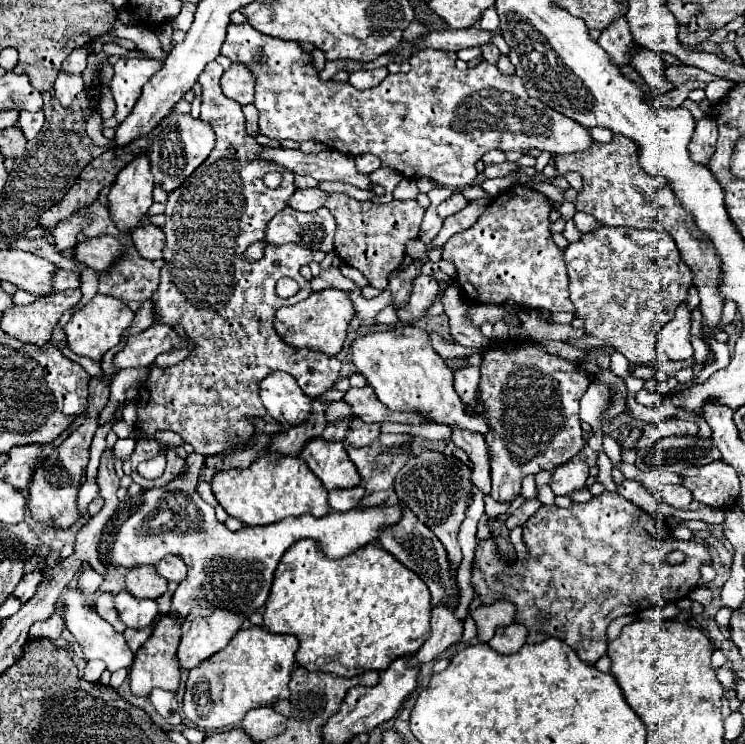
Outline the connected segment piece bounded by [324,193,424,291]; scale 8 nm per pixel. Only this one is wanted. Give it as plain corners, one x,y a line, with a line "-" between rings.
332,193
324,207
334,215
336,221
336,241
334,251
346,263
356,267
372,287
384,291
388,285
388,273
392,273
404,257
404,245
418,237
418,227
424,217
424,209
416,201
390,201
372,203
356,201
342,193

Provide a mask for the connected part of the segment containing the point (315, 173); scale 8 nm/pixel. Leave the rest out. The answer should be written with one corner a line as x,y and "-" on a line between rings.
264,147
262,151
264,159
272,159
274,163
280,163
288,167
296,175
310,175
314,179
326,179
326,181
344,181
350,185
356,185
360,189
370,191
372,181
368,175
360,173
354,165
354,157
348,157
340,151
320,151
314,155
306,155
300,149
270,149

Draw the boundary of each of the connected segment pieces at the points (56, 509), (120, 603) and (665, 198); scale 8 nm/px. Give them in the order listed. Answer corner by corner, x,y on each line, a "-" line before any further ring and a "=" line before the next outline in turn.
152,301
144,303
138,311
136,311
136,317
134,317
134,323
124,331
122,335
122,341
112,347
112,351
106,353
106,357
100,361
100,367
102,367
102,377
92,377
90,381
90,397
88,397
88,413
86,413
86,421
84,425
74,431
60,447
52,449
48,459
44,459
44,463
40,463
40,467
36,467
36,475
32,477
32,483
30,483
30,501
28,501
28,509
32,513
32,519
42,523
42,525
52,525
52,527
58,527
58,529
68,529
72,527
78,519
80,519
80,511
78,511
78,491
80,491
80,485
86,481
86,467
88,467
88,449
90,449
90,441
96,433
96,419
98,419
98,413
100,409
108,403
108,395
110,395
110,381
112,377
116,375
114,371
114,365
112,365
112,359
118,351
124,349
124,343
128,337
132,335
138,335
142,333
144,329
148,329
152,325
=
122,591
114,597
116,609
120,619
126,623
126,627
142,629
154,623
158,615
158,603
152,599
136,599
128,591
=
614,135
610,143
594,141
586,151
556,155
556,169
558,175
564,177
568,171
576,171
582,177
582,191
576,197
576,211
594,215
602,225
608,227
632,227
632,229
654,229
654,231
668,231
676,241
682,259
694,273
694,287
700,293
700,311
702,311
702,333
700,337
706,339
714,333
722,321
722,307
724,297
720,293
720,275
722,275
722,261
716,255
712,243
708,243
706,235
696,227
696,221
686,215
684,207
680,205
678,197
674,195
666,177
648,175
638,165
638,145
624,135

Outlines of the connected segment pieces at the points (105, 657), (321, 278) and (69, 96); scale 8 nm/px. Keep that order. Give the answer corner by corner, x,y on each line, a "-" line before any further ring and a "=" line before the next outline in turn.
70,589
66,593
62,593
60,597
60,607
64,607
64,621
66,621
66,629
76,637
76,641
80,643
84,657
90,659
100,659
106,663
106,667
110,671
118,671
122,667
130,667
132,665
132,651
128,649
128,645
124,643
124,635
116,633
112,629
112,625
108,621
104,621
92,607
90,603
84,599
84,595
80,593
80,589
=
328,267
328,269
322,269
320,275
316,275
312,279
312,291
320,291
320,289
328,289
328,287
336,287
336,289
350,293
352,289
356,289
356,283
346,279
338,267
=
64,71
58,73
56,83
54,83
54,93
56,93
56,99
64,107
68,107
82,89
84,89
82,75
72,75
72,73
64,73

